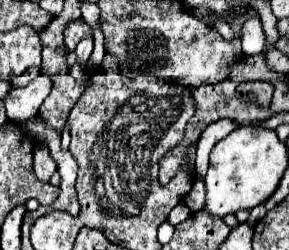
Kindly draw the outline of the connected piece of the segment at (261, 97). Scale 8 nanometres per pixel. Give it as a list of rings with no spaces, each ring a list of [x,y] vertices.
[[[253,81],[253,83],[241,85],[239,91],[241,91],[243,95],[255,93],[257,103],[259,103],[261,107],[269,107],[269,105],[271,105],[271,97],[273,97],[273,85],[271,85],[271,83],[265,83],[265,81]]]

